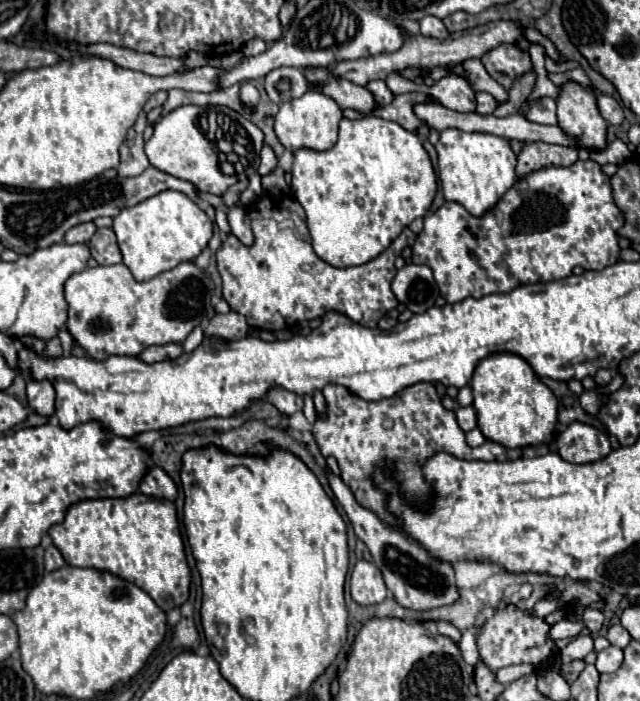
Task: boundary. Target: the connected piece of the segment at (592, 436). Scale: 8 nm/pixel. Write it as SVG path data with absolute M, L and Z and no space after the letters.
M570 423L556 437L558 455L570 463L594 463L604 459L612 447L608 435L586 423Z

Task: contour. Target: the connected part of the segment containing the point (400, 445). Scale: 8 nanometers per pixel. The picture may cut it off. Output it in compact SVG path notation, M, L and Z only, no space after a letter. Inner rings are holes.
M430 383L412 385L400 395L382 401L364 401L340 385L328 385L322 393L326 399L328 419L318 417L312 429L322 455L336 457L340 477L352 489L356 501L362 507L372 509L384 523L390 525L396 525L396 521L386 509L386 497L380 489L374 489L370 481L370 473L376 465L386 467L386 471L394 471L412 507L426 509L428 499L432 497L432 487L422 479L420 463L424 463L430 455L444 451L458 459L480 461L510 461L522 455L522 449L506 449L494 441L486 441L484 445L472 449L466 443L464 431L456 423L456 415L442 407L436 389Z

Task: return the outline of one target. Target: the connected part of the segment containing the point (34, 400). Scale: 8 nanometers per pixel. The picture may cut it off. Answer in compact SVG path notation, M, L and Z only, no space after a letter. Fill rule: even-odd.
M28 381L26 395L28 395L28 405L34 413L44 415L44 417L54 415L54 397L56 397L56 393L54 393L50 381Z

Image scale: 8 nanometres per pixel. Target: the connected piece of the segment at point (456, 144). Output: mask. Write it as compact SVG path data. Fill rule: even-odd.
M446 129L440 133L440 141L436 143L436 153L438 153L438 177L442 181L442 191L448 201L456 201L466 211L472 215L480 217L484 215L490 207L496 205L496 201L512 187L516 181L516 155L508 143L508 139L498 139L498 135L482 135L482 133L466 133L458 129Z

